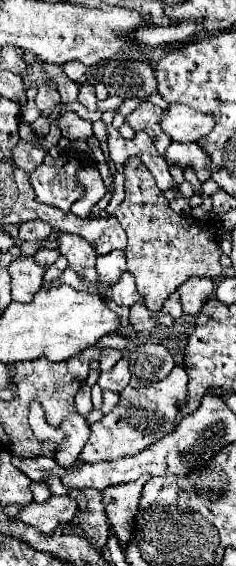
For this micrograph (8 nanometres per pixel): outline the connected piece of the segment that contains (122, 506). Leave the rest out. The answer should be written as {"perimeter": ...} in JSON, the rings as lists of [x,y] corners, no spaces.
{"perimeter":[[[143,475],[137,481],[113,485],[103,491],[107,519],[109,519],[111,529],[115,531],[121,547],[125,547],[133,535],[133,515],[137,511],[141,489],[149,477],[151,475]]]}

